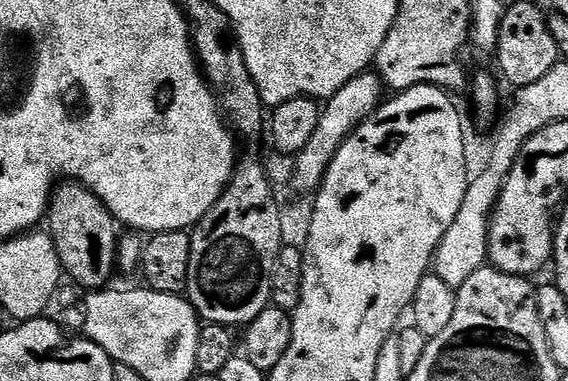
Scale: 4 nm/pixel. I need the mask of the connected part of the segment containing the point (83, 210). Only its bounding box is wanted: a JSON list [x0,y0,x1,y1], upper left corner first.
[45,181,120,292]

